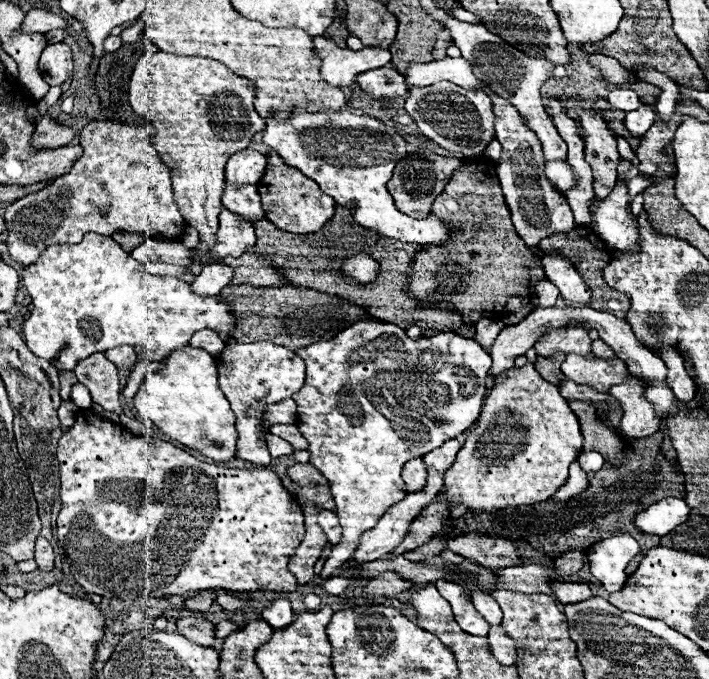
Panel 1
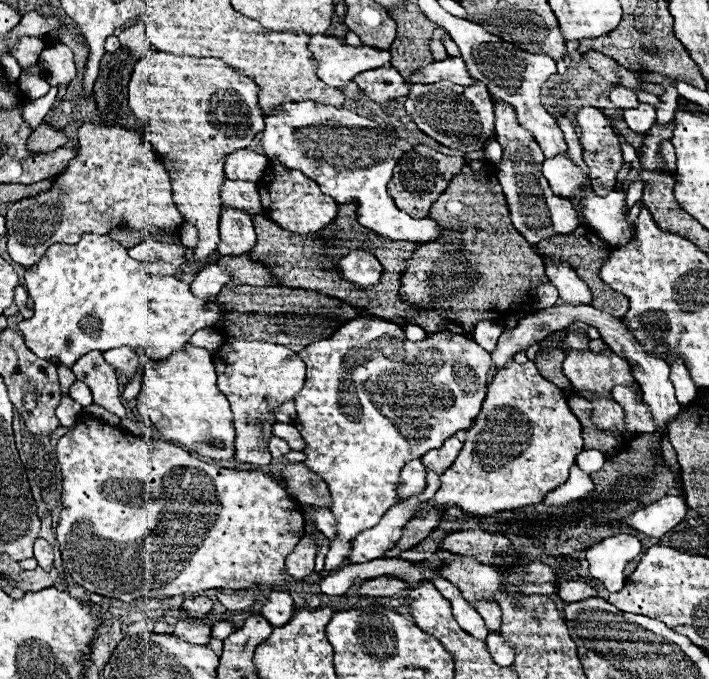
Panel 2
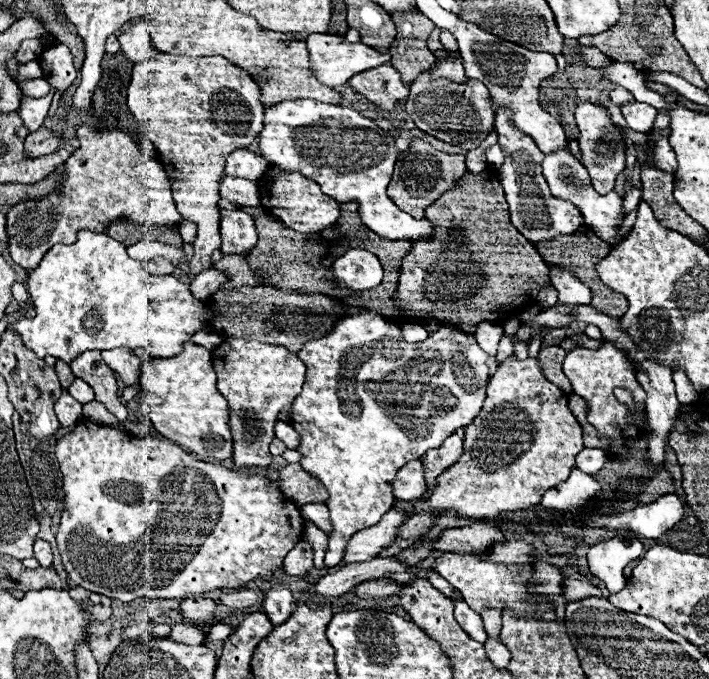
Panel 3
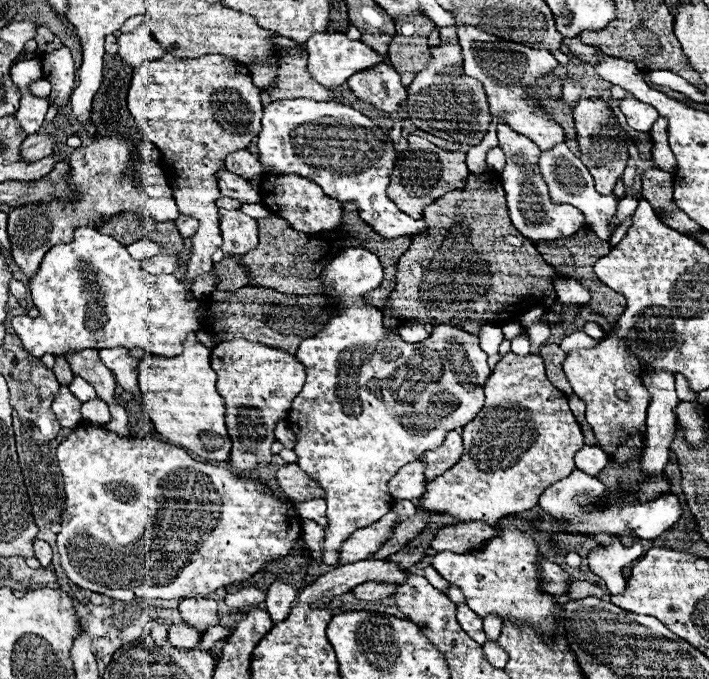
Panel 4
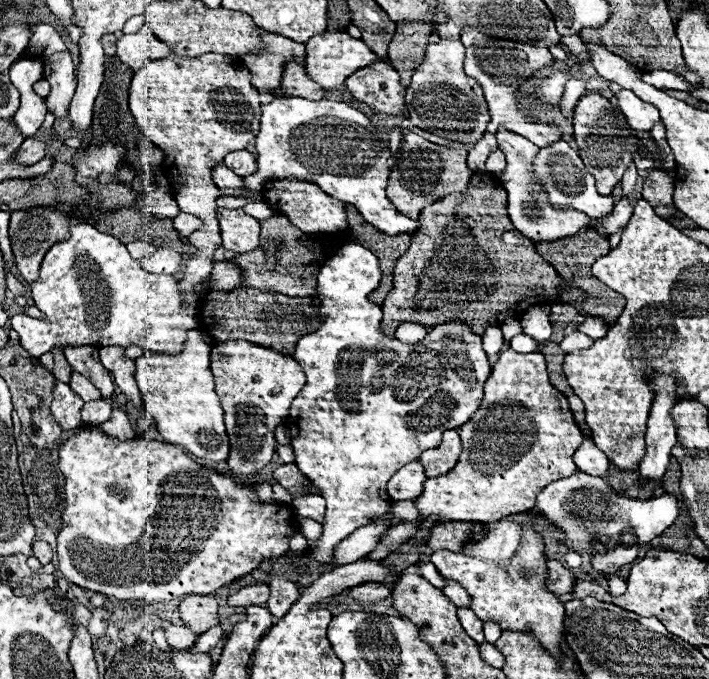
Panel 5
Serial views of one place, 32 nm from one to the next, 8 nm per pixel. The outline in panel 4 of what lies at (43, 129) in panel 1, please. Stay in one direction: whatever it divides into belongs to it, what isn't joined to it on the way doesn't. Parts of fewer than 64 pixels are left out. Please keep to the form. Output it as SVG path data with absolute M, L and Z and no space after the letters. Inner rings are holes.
M46 130L30 134L22 144L22 160L40 160L52 154L56 148L56 138Z

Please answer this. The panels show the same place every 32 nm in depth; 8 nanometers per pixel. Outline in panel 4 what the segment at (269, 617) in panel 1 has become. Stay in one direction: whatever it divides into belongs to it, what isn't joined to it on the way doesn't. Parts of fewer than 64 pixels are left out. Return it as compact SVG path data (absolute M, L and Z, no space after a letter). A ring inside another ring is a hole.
M274 582L268 588L268 596L264 604L272 622L282 622L284 616L290 614L292 604L296 602L296 594L298 592L290 584L284 584L284 582Z

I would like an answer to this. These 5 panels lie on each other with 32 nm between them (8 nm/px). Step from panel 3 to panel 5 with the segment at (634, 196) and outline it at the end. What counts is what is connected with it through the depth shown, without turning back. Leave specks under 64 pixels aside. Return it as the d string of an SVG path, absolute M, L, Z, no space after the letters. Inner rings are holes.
M622 198L622 200L616 204L614 212L604 220L604 228L606 228L608 234L618 232L618 230L630 220L630 216L632 216L632 212L634 212L634 204L636 204L636 202L628 200L628 198Z

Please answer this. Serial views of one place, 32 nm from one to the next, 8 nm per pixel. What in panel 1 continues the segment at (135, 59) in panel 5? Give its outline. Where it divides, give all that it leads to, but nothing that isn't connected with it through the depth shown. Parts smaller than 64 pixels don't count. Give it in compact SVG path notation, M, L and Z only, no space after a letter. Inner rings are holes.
M138 22L138 24L134 24L132 28L128 28L128 30L124 30L120 36L122 36L122 40L124 42L128 42L128 44L140 44L140 36L142 36L142 32L144 32L144 24L142 22Z

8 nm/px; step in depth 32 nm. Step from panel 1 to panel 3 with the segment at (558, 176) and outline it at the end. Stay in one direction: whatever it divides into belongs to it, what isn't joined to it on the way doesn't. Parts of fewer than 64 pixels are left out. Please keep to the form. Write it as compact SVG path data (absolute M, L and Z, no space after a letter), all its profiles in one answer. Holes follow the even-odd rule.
M558 150L554 154L544 156L542 160L542 174L550 186L552 196L560 198L560 200L568 200L572 202L584 216L586 224L596 232L596 236L600 236L600 240L604 242L614 242L618 228L624 224L624 216L622 216L622 200L624 196L610 192L610 196L600 196L594 192L592 184L590 184L590 176L586 172L586 168L568 152L568 150Z

